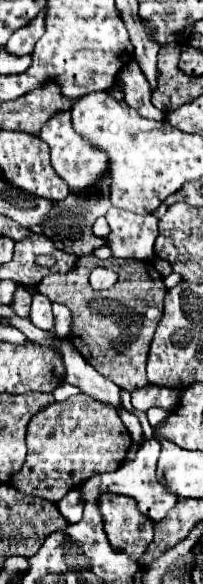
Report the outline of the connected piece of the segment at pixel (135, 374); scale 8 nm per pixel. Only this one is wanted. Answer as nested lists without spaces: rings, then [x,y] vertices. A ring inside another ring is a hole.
[[[82,256],[74,270],[46,276],[36,290],[48,296],[52,302],[68,306],[72,312],[72,330],[66,340],[102,376],[126,392],[150,386],[146,380],[146,356],[150,340],[162,318],[162,302],[168,292],[160,272],[150,262],[132,258],[98,260],[96,256]],[[96,266],[114,270],[118,274],[118,282],[108,290],[92,290],[88,276]]]

